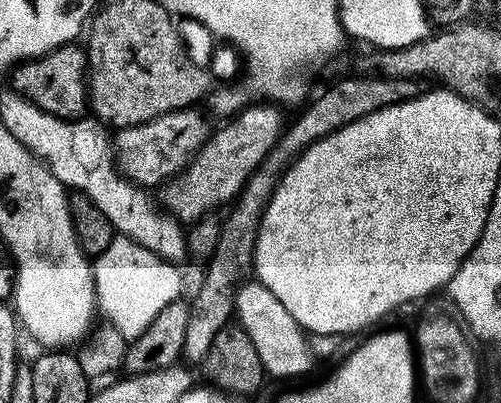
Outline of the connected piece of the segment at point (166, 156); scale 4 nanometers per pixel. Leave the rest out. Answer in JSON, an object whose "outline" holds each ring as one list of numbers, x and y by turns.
{"outline":[[198,108,168,112,139,126,119,129,118,138,116,134,116,162,122,173,137,186,151,188,150,186,158,186,161,182,169,183,190,165,211,133,212,126,206,123,205,116]]}

